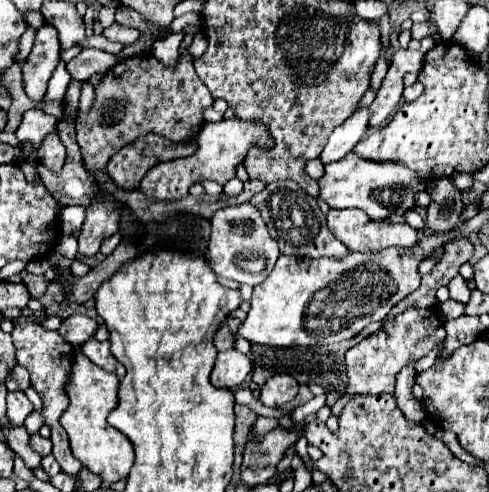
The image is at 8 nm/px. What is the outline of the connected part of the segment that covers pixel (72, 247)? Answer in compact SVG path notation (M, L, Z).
M64 235L61 237L57 250L66 258L73 260L77 254L77 237L74 235Z

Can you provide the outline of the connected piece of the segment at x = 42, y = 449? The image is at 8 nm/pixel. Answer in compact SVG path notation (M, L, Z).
M39 434L31 436L31 448L39 454L39 456L47 456L51 454L51 442L47 438L41 438Z

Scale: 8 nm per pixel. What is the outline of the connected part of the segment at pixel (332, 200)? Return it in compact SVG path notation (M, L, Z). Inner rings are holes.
M349 152L345 158L327 164L325 174L319 182L319 198L329 204L329 208L359 208L371 220L383 220L391 214L403 214L407 208L413 208L413 196L419 190L425 190L413 170L395 162L371 162L359 158L355 152Z

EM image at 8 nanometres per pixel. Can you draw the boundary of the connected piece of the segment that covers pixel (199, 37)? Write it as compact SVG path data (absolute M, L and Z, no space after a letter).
M202 31L194 36L193 42L189 47L189 51L193 58L201 57L207 49L207 39Z

